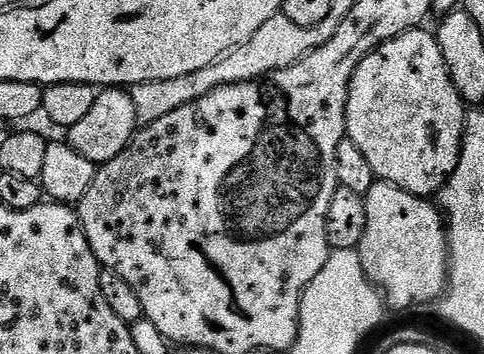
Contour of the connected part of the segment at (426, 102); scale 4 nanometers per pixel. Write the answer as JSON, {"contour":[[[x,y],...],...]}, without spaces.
{"contour":[[[414,28],[377,46],[357,66],[349,86],[347,99],[347,134],[365,154],[365,162],[373,174],[385,184],[392,184],[414,196],[431,198],[447,184],[463,149],[465,105],[449,78],[441,46],[434,35],[423,28]]]}

